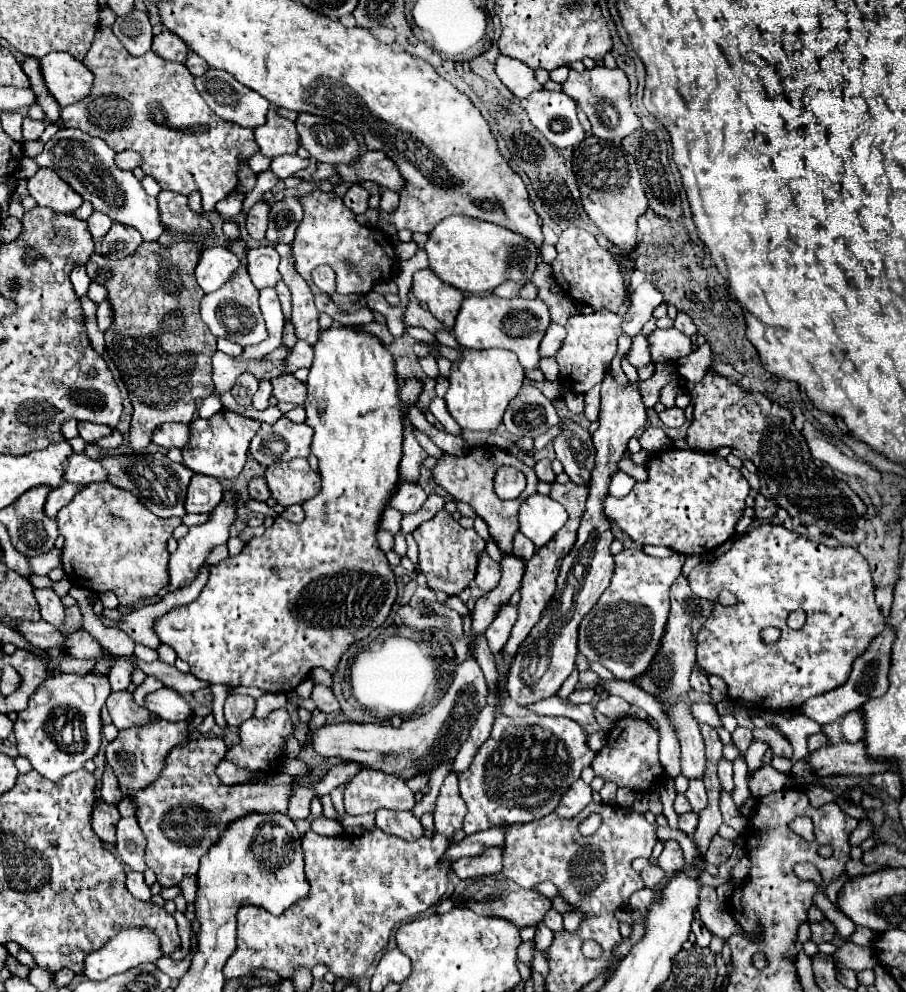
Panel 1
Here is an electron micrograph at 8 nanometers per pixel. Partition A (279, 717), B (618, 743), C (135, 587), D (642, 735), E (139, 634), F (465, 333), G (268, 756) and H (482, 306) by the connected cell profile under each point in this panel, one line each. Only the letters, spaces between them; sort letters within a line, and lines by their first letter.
A G
B D
C
E
F H

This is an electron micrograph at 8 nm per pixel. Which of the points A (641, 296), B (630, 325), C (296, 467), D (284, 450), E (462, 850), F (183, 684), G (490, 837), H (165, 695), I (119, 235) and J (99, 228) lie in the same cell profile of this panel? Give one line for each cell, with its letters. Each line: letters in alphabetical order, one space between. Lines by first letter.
A B
C
D
E G
F
H
I
J

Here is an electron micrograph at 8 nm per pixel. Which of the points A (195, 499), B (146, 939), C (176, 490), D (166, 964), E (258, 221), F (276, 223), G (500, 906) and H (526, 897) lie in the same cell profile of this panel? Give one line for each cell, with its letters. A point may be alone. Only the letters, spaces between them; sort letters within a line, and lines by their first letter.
A
B
C
D
E
F
G H

